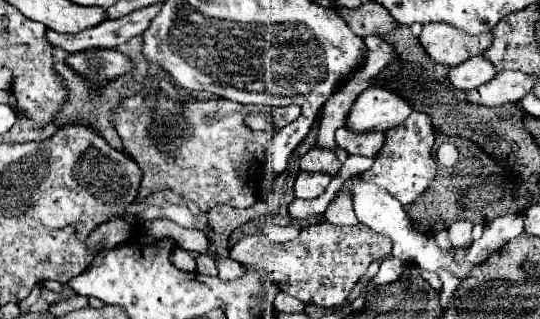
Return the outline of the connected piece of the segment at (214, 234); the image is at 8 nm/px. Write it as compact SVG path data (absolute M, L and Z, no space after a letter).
M262 199L256 201L256 205L248 209L236 209L230 205L216 205L208 213L208 227L204 229L208 241L210 241L210 251L228 251L228 239L234 229L244 225L246 221L268 216L270 211L267 203Z

